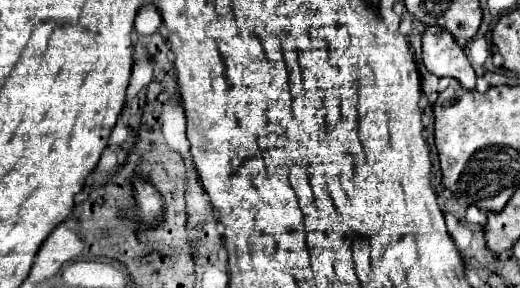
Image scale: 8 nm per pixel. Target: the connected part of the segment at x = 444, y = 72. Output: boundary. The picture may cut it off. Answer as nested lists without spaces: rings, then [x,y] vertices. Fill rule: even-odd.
[[[428,28],[422,34],[424,66],[434,76],[448,76],[462,84],[466,90],[474,90],[476,74],[468,62],[464,50],[454,42],[452,34],[444,28]]]

